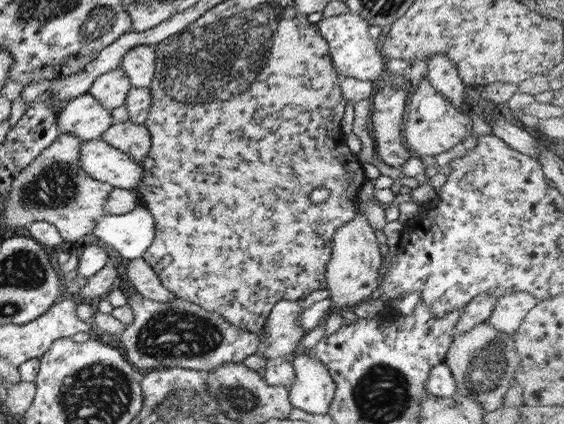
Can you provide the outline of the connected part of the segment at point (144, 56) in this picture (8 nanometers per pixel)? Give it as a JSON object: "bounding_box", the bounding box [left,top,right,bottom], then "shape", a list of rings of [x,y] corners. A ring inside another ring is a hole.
{"bounding_box":[118,45,154,89],"shape":[[[138,45],[122,56],[118,69],[124,71],[132,89],[144,89],[152,82],[152,74],[154,74],[152,52],[154,52],[152,46]]]}

